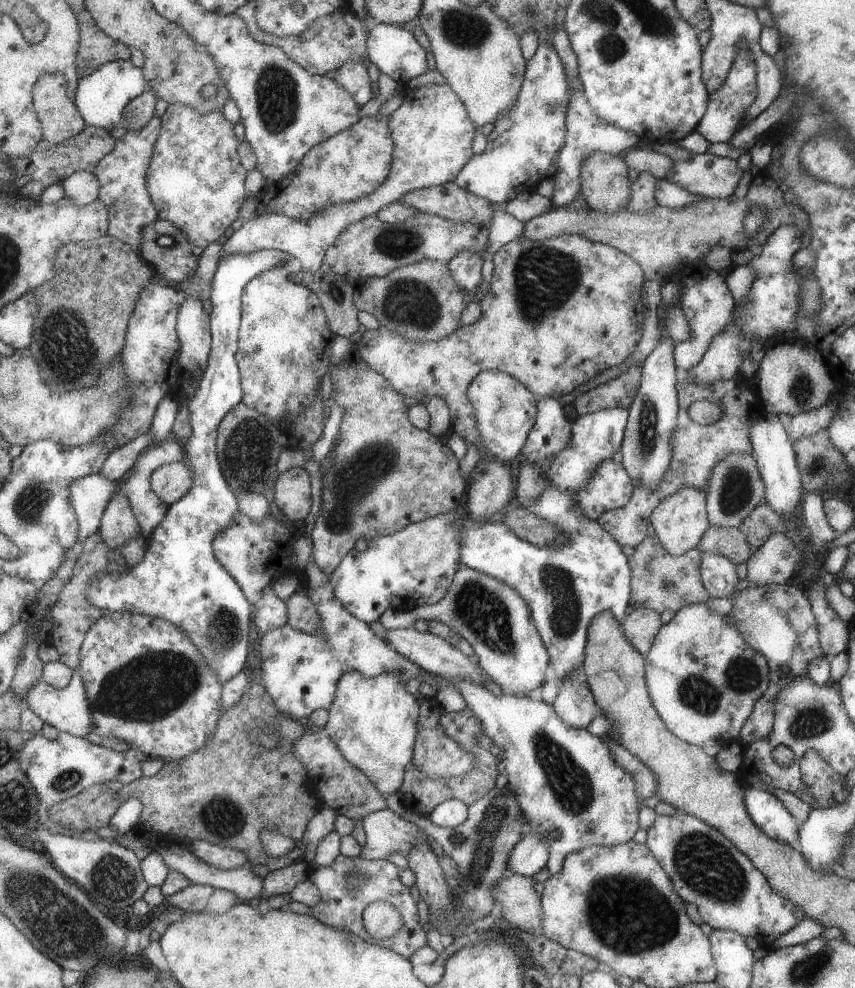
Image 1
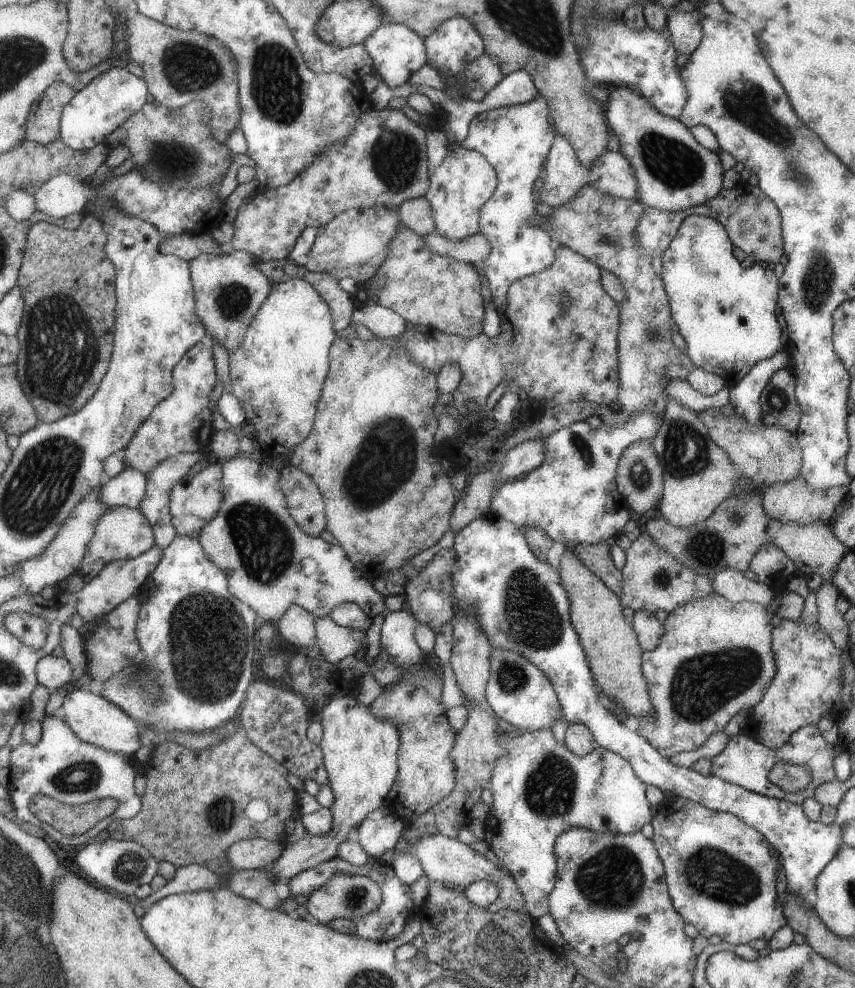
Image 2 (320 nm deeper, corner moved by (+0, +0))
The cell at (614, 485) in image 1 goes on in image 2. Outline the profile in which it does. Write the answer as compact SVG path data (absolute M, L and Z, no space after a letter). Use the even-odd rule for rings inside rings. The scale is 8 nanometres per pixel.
M641 411L631 416L623 427L608 427L602 424L598 428L591 428L585 421L575 421L569 426L561 427L543 438L546 458L538 467L524 476L497 486L495 496L490 498L490 512L508 520L521 532L523 529L539 529L553 542L561 542L564 545L609 542L620 534L629 514L628 504L617 492L614 481L619 455L637 439L652 439L661 423L662 417L657 417L649 411Z

